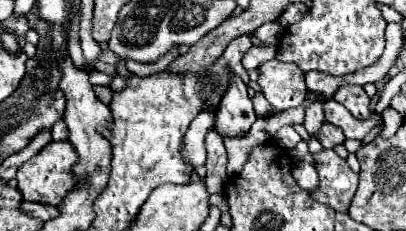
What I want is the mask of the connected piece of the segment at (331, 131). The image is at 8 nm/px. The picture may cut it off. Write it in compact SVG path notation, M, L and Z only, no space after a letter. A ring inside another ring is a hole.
M324 122L324 126L320 128L320 134L318 134L318 140L322 142L324 148L336 148L336 146L344 144L346 138L344 138L344 134L342 134L342 130L338 126Z

